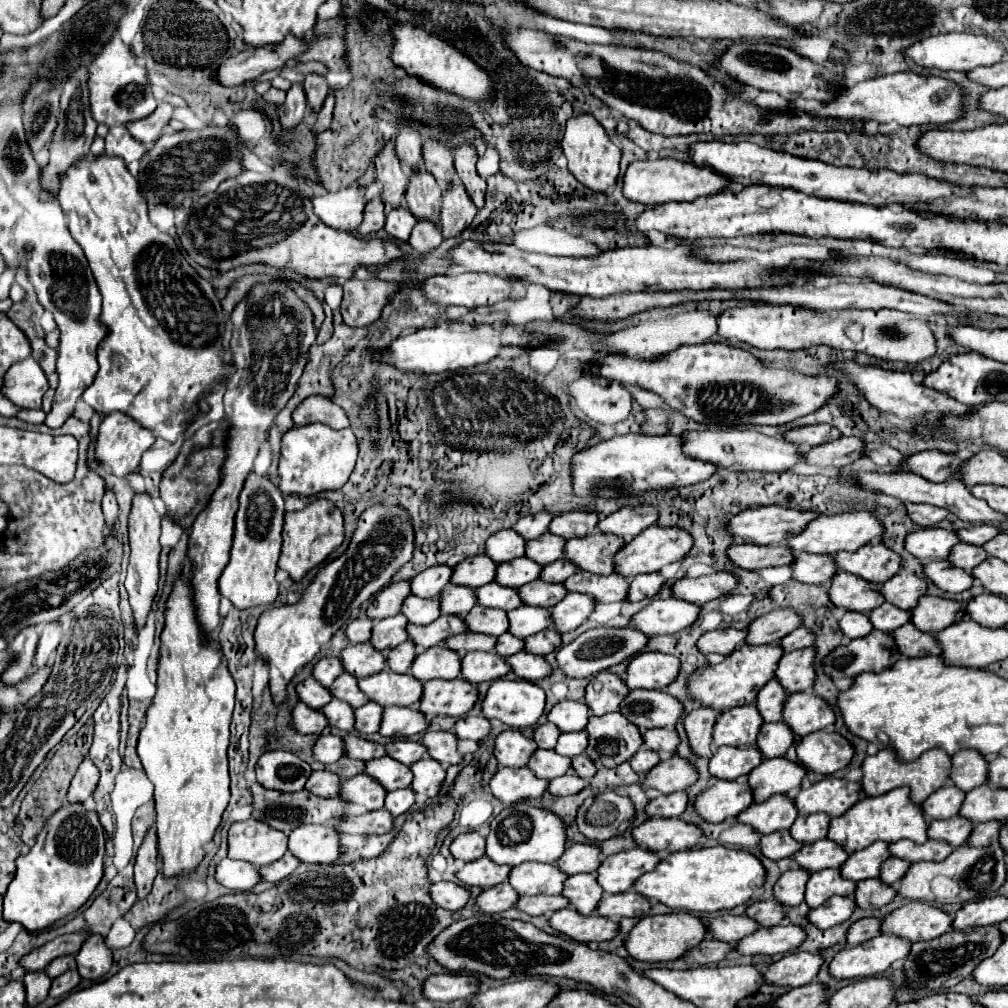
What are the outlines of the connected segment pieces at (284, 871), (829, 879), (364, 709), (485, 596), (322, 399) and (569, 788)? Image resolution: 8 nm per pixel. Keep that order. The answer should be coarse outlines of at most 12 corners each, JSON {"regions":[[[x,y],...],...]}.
{"regions":[[[294,854],[262,866],[260,876],[276,884],[290,876],[298,866]],[[838,868],[814,872],[806,884],[810,908],[832,896],[854,898],[856,882]],[[376,702],[356,710],[360,734],[378,732],[384,708]],[[476,588],[478,604],[506,612],[524,604],[516,588]],[[310,396],[296,408],[298,426],[320,422],[334,430],[350,426],[328,396]],[[576,774],[550,780],[552,796],[578,794],[588,782]]]}

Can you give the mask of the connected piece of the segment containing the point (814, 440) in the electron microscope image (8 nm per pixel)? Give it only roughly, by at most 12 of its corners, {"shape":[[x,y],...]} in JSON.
{"shape":[[830,424],[800,426],[784,434],[800,446],[820,446],[840,438]]}

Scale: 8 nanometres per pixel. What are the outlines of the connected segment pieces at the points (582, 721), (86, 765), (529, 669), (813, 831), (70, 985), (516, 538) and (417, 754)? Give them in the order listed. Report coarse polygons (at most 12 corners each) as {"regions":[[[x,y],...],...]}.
{"regions":[[[562,700],[548,720],[562,732],[584,730],[590,718],[584,702]],[[86,758],[68,790],[70,804],[96,792],[98,770]],[[518,652],[508,664],[518,678],[530,682],[548,678],[546,658]],[[798,816],[792,838],[812,844],[826,838],[830,816]],[[76,970],[52,980],[50,996],[66,996],[78,986]],[[516,530],[488,538],[486,554],[508,562],[526,554],[526,540]],[[416,740],[386,744],[388,756],[406,766],[428,756]]]}

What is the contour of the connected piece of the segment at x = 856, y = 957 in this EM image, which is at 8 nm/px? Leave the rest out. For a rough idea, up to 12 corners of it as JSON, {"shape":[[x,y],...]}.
{"shape":[[880,934],[840,950],[834,978],[870,978],[906,960],[910,940]]}

